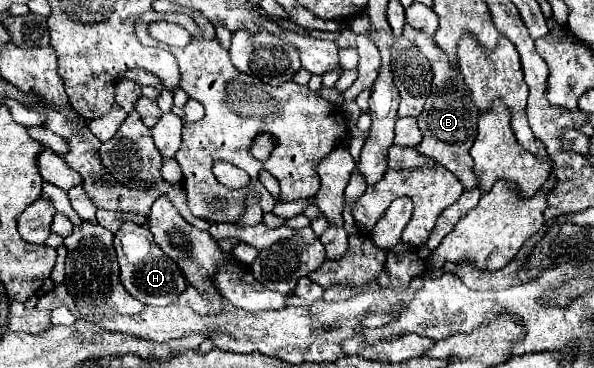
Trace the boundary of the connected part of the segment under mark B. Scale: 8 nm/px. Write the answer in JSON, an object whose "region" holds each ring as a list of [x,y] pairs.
{"region":[[[406,25],[403,37],[412,41],[426,55],[426,59],[430,61],[430,67],[434,71],[432,93],[426,101],[422,115],[418,117],[418,127],[424,135],[422,143],[418,145],[418,151],[422,155],[434,157],[440,165],[444,165],[448,171],[452,171],[458,177],[458,181],[464,185],[464,189],[476,189],[478,177],[472,171],[474,161],[470,157],[470,147],[476,139],[476,125],[478,125],[480,111],[478,111],[478,107],[474,107],[474,101],[470,99],[470,91],[462,79],[462,73],[456,63],[454,63],[454,67],[450,67],[450,59],[446,59],[446,55],[442,55],[442,51],[438,51],[438,45],[434,43],[434,39],[430,35]]]}

